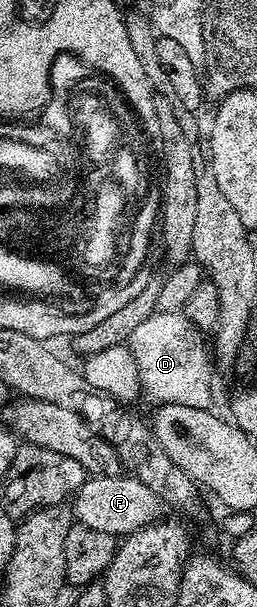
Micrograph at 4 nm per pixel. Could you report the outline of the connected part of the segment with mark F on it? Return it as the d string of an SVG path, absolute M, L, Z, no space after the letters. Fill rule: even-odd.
M132 474L92 475L73 497L74 519L82 527L114 532L121 538L126 537L137 528L144 528L146 524L156 523L157 517L160 515L160 513L158 514L159 507L161 507L160 501L153 490Z

